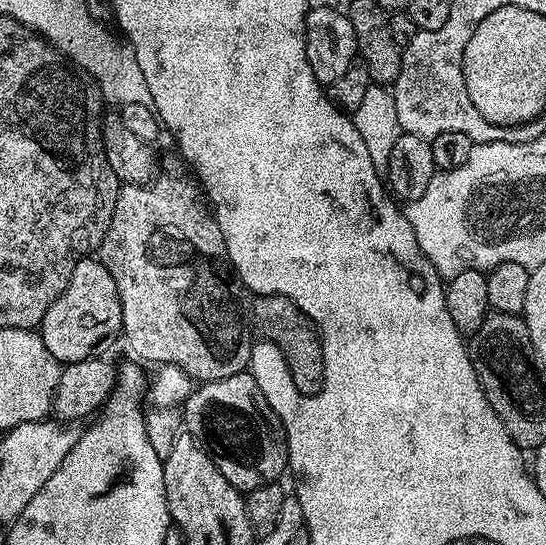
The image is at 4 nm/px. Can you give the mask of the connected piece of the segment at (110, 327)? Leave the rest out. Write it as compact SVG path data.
M87 256L70 271L72 280L68 280L68 288L44 312L40 327L44 348L52 352L59 364L99 357L122 329L120 296L116 292L116 280L112 280L112 272L108 272L106 265L97 257Z

